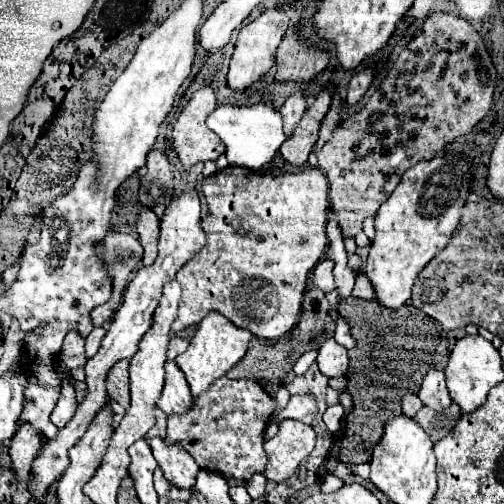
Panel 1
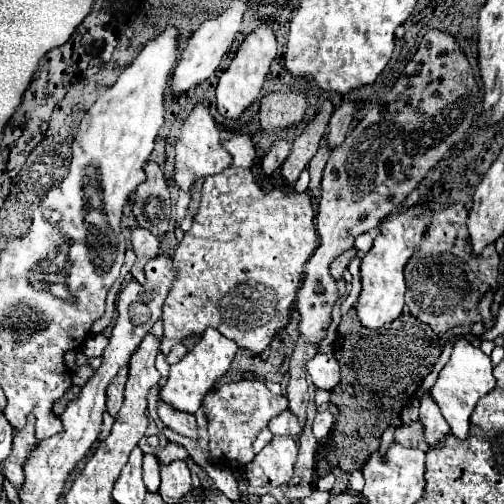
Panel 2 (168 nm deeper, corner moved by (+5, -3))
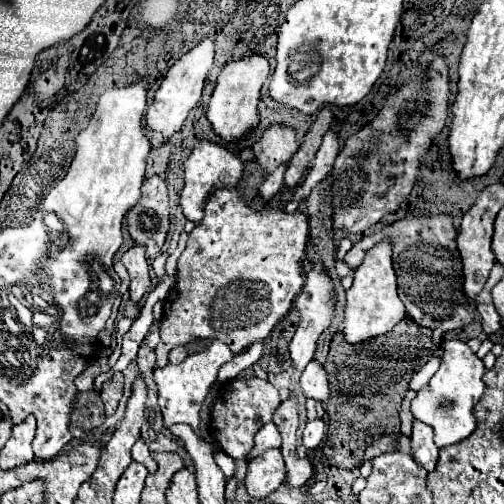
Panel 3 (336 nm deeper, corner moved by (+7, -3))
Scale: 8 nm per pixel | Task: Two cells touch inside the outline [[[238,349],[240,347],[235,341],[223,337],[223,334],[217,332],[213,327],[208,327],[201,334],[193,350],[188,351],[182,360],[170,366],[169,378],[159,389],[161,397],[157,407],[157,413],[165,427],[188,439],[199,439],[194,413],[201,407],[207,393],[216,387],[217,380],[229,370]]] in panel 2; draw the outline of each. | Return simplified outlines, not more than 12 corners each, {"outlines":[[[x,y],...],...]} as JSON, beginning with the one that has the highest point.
{"outlines":[[[208,327],[170,366],[160,400],[194,414],[239,346]],[[162,400],[157,413],[165,427],[199,439],[194,414],[172,409]]]}

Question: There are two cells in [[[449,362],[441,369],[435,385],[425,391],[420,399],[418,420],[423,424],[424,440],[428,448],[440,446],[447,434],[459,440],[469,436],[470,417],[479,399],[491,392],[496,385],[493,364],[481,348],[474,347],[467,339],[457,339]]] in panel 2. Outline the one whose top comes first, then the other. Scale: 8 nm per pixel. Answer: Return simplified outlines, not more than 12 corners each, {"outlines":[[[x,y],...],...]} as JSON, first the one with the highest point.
{"outlines":[[[457,339],[428,391],[459,440],[496,385],[481,348]],[[428,391],[418,420],[428,448],[438,447],[450,427]]]}

